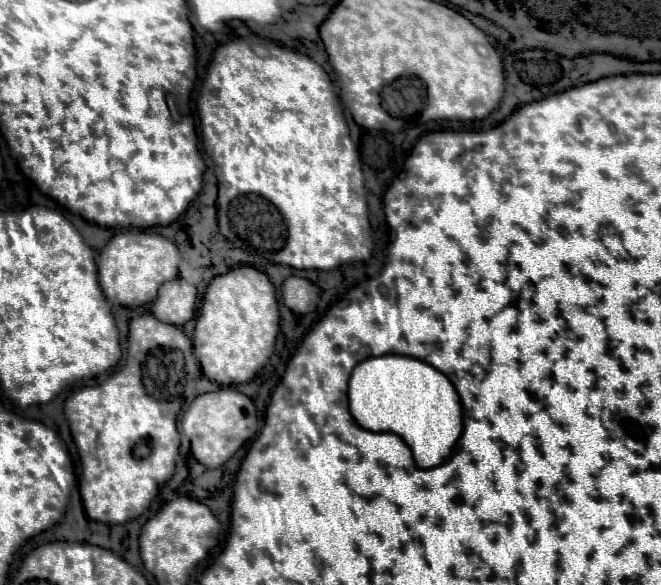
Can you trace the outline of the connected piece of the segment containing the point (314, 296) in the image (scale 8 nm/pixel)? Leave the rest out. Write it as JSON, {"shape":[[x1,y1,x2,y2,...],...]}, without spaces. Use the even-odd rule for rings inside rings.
{"shape":[[287,277,281,287,281,293,283,293,283,303,297,315,305,315,317,309,319,289,303,277]]}

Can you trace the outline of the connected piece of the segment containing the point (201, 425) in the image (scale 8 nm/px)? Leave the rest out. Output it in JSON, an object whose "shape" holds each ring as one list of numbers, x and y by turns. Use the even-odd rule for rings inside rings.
{"shape":[[223,387,215,393,199,395,183,412,178,431,182,435,191,434,188,455,207,469,215,469,227,463,243,447,243,443,257,433,257,411,247,395,239,393,233,387]]}

